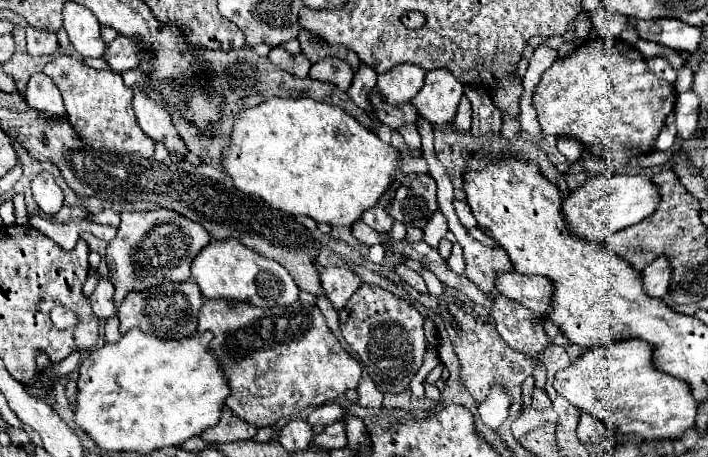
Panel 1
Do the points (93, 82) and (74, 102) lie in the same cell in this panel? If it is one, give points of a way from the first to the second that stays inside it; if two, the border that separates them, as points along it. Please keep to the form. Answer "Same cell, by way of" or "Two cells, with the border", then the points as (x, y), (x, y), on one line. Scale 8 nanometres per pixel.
Same cell, by way of (89, 95)

